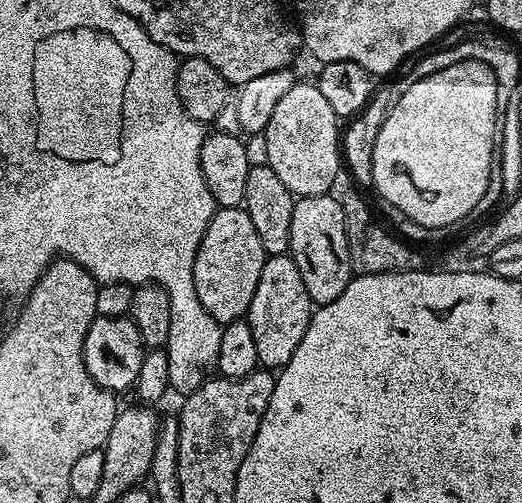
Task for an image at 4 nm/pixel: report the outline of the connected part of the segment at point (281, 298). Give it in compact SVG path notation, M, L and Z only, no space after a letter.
M274 254L265 257L262 264L262 276L258 276L258 288L254 288L254 300L250 300L250 308L246 321L250 324L250 333L254 336L254 344L258 347L260 366L273 372L287 366L290 356L294 356L294 348L302 344L302 336L306 336L306 328L312 319L314 303L306 292L306 284L302 284L302 272L298 272L298 264L288 254Z

